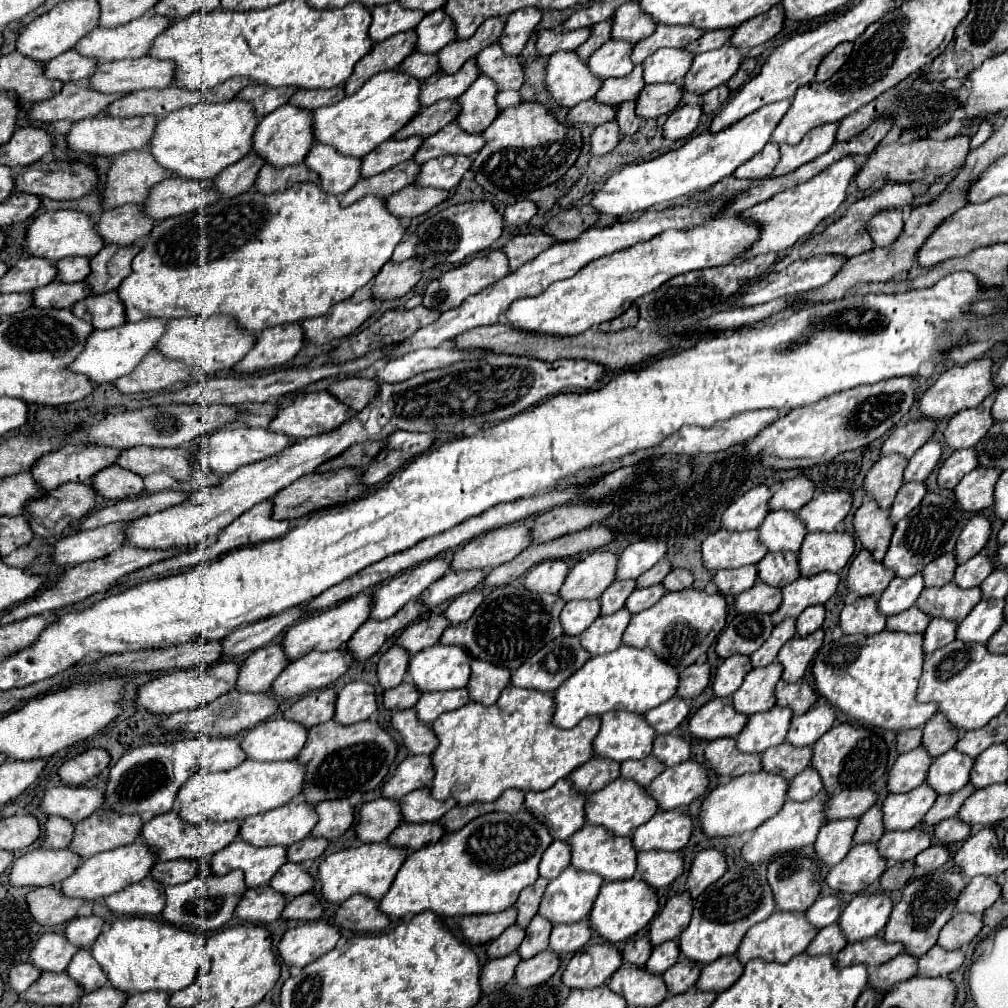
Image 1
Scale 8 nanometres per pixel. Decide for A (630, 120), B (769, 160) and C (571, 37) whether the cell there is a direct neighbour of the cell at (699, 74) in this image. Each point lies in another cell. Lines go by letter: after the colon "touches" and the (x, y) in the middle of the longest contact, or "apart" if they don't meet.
A: apart
B: apart
C: apart

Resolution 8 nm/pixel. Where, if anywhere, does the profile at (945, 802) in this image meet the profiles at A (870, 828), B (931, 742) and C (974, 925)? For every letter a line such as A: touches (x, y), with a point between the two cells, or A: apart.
A: apart
B: apart
C: apart

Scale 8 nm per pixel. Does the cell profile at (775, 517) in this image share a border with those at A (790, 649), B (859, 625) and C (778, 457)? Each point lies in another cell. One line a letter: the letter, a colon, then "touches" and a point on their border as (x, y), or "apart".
A: apart
B: apart
C: apart

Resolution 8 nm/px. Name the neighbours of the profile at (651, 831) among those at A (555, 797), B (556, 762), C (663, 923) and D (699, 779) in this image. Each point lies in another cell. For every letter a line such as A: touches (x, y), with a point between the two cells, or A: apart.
A: apart
B: apart
C: apart
D: touches (672, 809)

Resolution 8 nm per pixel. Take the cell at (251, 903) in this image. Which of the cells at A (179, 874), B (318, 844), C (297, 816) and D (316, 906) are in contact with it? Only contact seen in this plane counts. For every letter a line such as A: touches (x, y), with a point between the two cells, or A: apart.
A: apart
B: apart
C: apart
D: touches (283, 908)

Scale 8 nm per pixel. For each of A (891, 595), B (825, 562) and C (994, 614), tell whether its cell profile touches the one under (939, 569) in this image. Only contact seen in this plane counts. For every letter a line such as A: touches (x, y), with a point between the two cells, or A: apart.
A: touches (923, 578)
B: apart
C: apart

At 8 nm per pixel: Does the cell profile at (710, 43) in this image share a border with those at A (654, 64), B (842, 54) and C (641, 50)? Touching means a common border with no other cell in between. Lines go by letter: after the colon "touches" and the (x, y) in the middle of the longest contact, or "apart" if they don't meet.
A: touches (689, 51)
B: apart
C: touches (695, 40)

